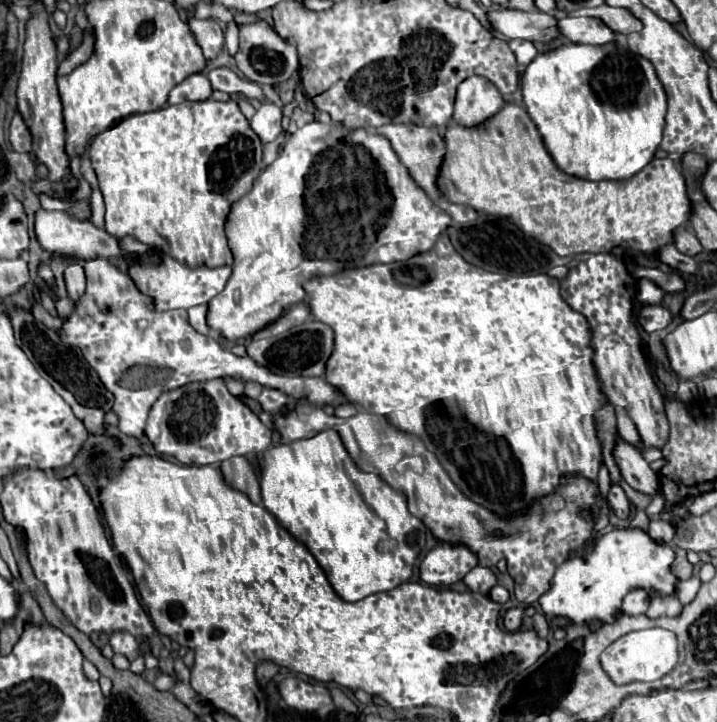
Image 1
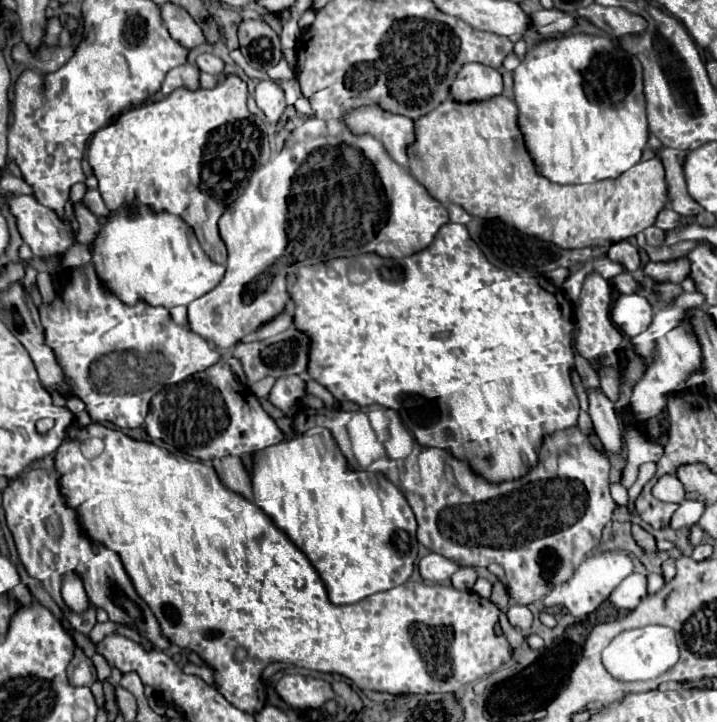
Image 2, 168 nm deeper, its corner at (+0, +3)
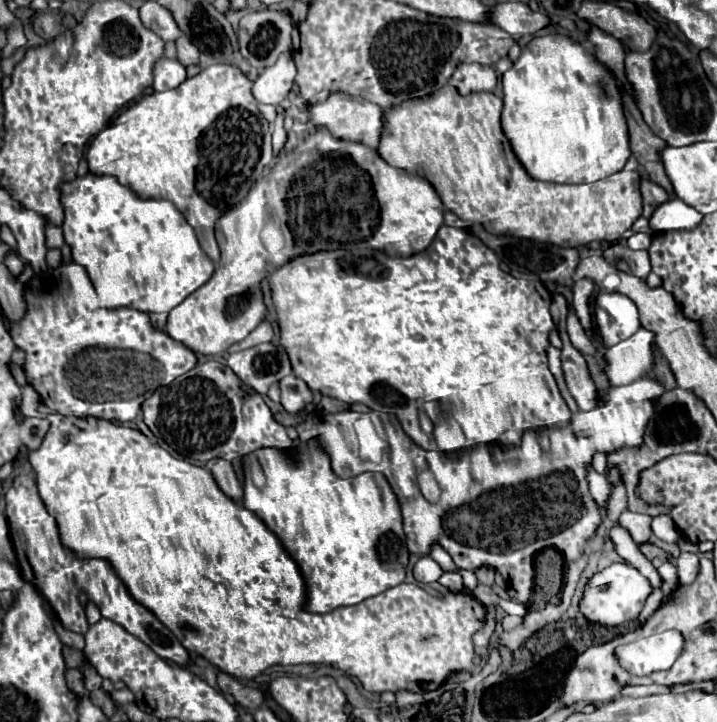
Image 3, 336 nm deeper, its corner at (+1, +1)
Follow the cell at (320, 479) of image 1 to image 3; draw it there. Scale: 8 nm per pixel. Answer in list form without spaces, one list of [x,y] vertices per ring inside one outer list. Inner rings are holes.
[[[318,438],[300,442],[292,450],[292,464],[290,450],[278,448],[256,450],[252,454],[252,460],[256,460],[262,466],[266,484],[262,490],[254,486],[250,476],[250,464],[246,462],[244,506],[258,514],[258,518],[262,518],[262,522],[280,538],[286,552],[298,562],[308,586],[306,610],[324,614],[340,606],[354,606],[404,582],[408,566],[408,548],[406,534],[402,528],[402,512],[398,498],[384,474],[364,472],[356,478],[338,478],[332,472],[330,458],[326,450],[320,446]]]

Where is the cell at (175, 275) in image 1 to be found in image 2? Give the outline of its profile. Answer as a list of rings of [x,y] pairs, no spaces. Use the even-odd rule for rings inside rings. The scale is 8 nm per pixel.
[[[135,202],[133,208],[135,208],[135,214],[129,212],[131,204],[125,204],[123,208],[111,210],[109,216],[97,218],[101,230],[97,232],[97,236],[91,242],[91,262],[95,266],[99,282],[111,294],[119,296],[119,300],[123,300],[123,304],[127,304],[127,306],[133,306],[135,302],[143,300],[151,306],[173,308],[173,306],[181,306],[181,304],[187,306],[189,302],[207,294],[221,282],[221,278],[225,274],[225,266],[209,260],[209,256],[199,246],[193,228],[183,218],[169,214],[169,212],[153,212],[151,208],[147,208],[145,204],[139,204],[139,202]]]

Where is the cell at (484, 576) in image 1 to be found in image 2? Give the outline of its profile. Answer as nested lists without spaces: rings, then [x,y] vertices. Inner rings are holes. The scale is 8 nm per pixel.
[[[459,568],[459,572],[455,572],[451,576],[451,584],[457,588],[457,590],[471,590],[473,584],[477,580],[477,574],[473,568]]]

